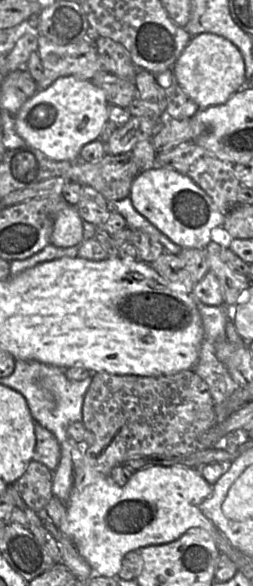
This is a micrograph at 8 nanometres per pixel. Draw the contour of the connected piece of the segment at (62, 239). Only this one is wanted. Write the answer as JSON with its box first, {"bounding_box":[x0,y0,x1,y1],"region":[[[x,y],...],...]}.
{"bounding_box":[50,206,83,248],"region":[[[66,206],[56,216],[50,244],[61,248],[80,245],[83,222],[75,206]]]}

